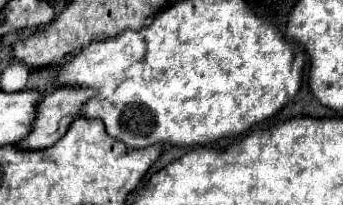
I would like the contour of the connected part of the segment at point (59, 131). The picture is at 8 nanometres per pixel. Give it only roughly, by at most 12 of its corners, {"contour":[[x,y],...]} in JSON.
{"contour":[[67,87],[45,95],[35,127],[19,143],[51,147],[77,119],[93,91]]}

